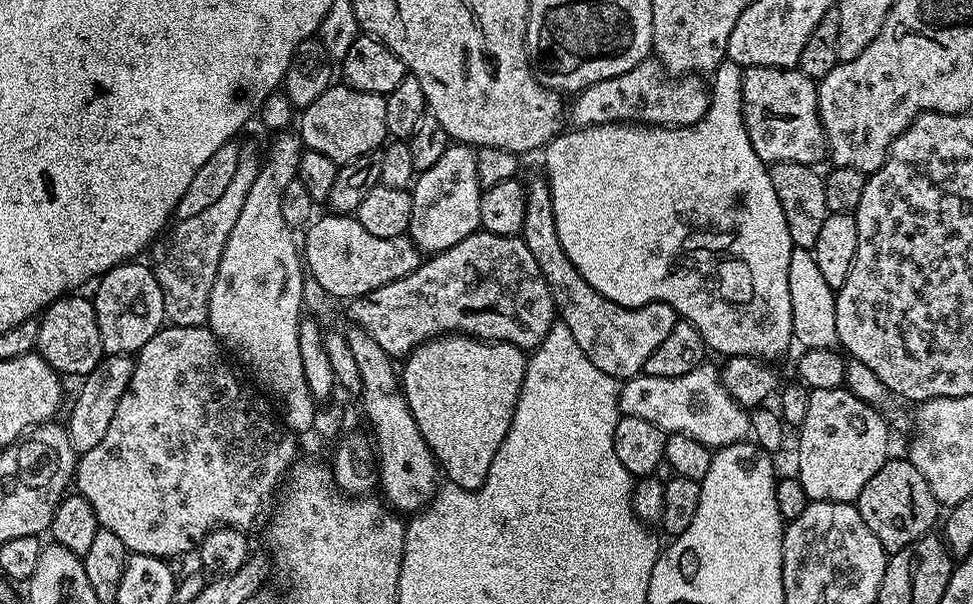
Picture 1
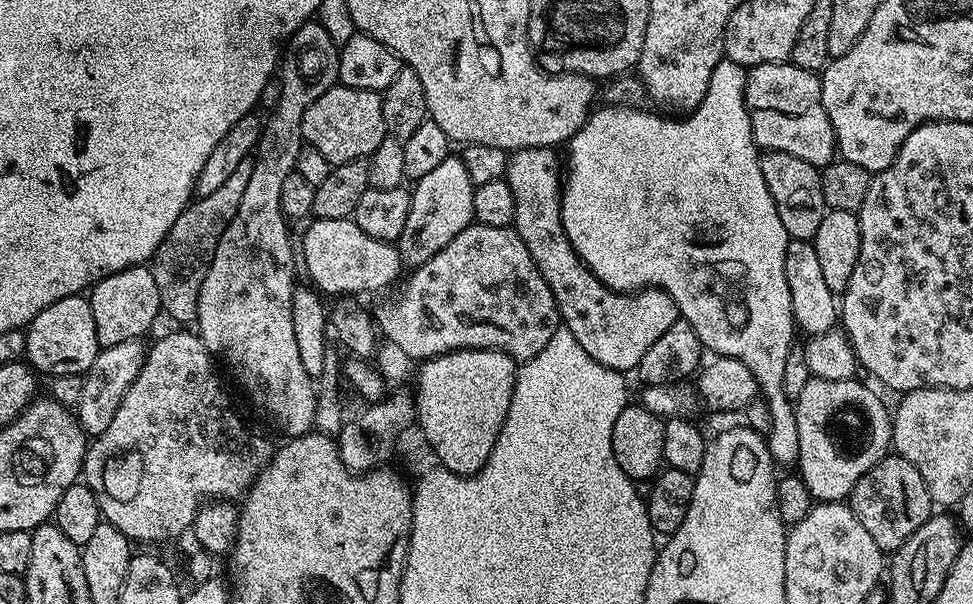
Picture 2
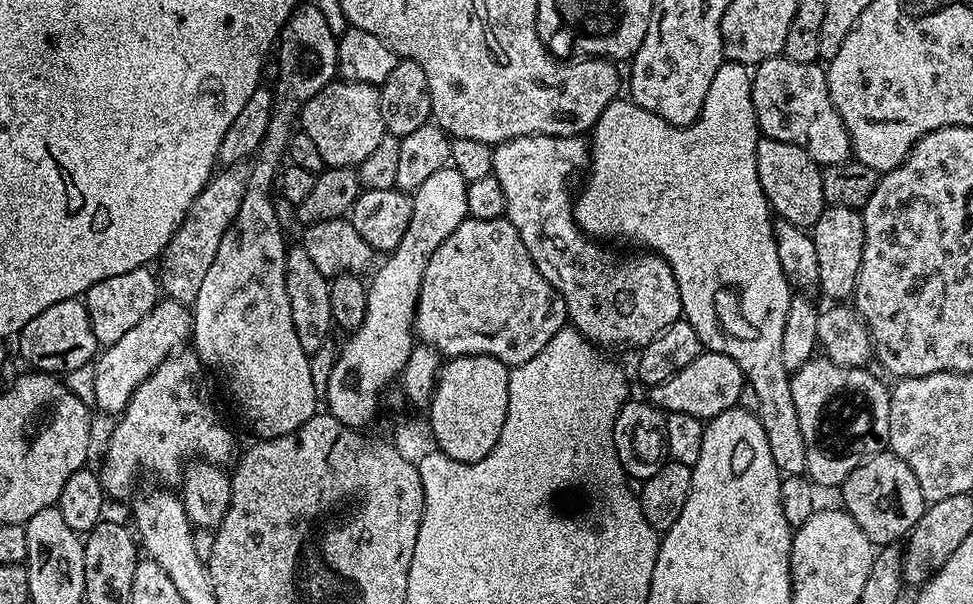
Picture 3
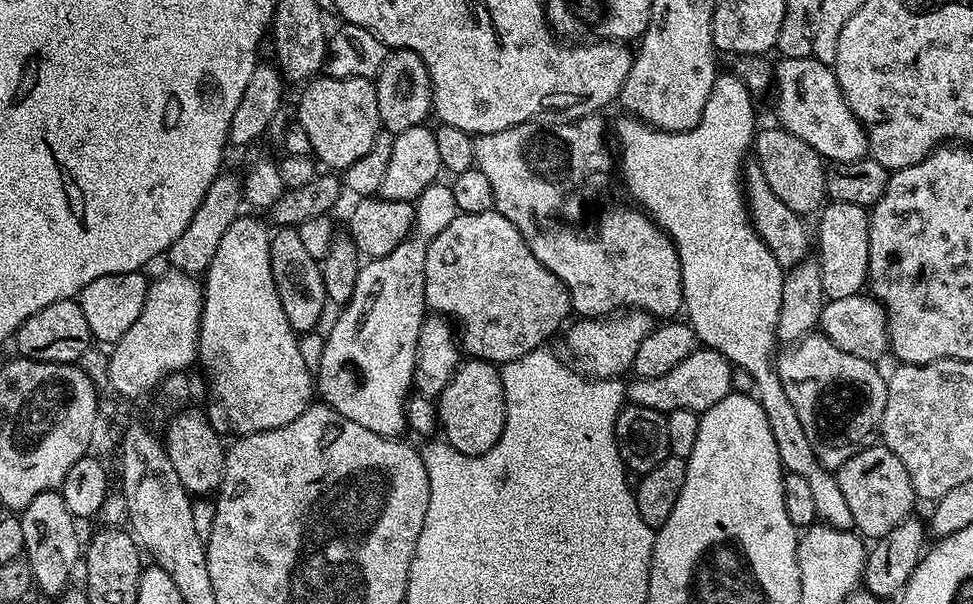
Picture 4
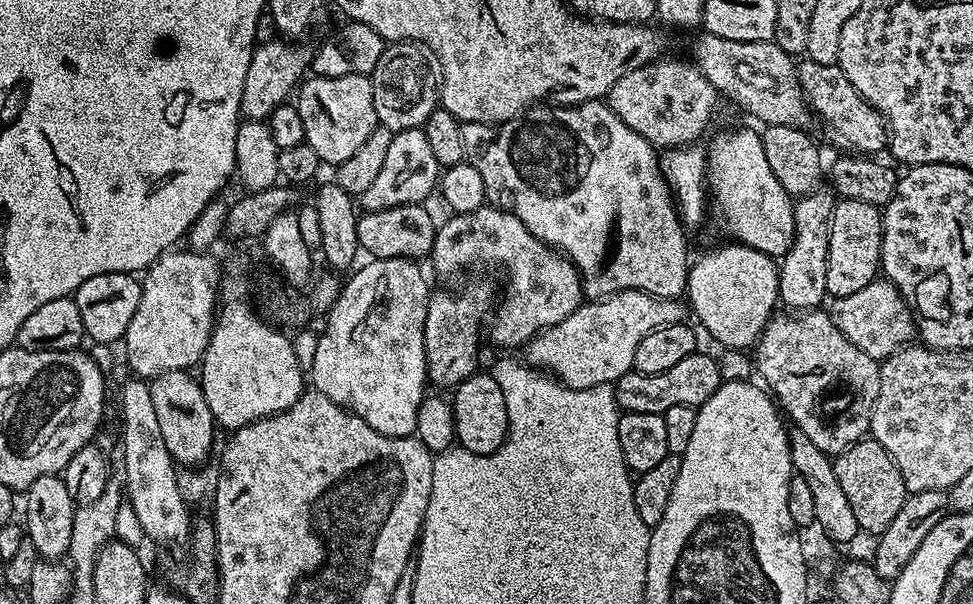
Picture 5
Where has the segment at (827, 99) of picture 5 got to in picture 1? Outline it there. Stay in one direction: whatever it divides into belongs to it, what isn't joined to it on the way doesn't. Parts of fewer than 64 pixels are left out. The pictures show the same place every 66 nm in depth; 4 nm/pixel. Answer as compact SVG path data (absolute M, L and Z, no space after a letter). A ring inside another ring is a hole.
M745 68L744 77L742 78L742 110L744 111L744 121L746 122L746 134L754 146L754 154L769 166L781 164L782 162L798 162L809 166L819 165L820 159L828 156L828 143L824 137L824 127L820 121L820 111L818 110L818 84L817 81L811 80L806 74L802 74L796 68Z

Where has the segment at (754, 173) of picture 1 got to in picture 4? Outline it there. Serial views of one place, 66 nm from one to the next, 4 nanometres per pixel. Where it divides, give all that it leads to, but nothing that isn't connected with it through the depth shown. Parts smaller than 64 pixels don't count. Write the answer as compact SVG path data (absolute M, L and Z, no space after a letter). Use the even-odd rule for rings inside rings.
M720 74L710 90L701 120L685 132L664 132L660 128L650 127L635 116L621 115L621 120L616 124L616 132L620 135L618 172L620 168L625 190L637 200L633 201L651 216L676 247L682 270L683 311L688 312L686 320L696 331L697 341L703 347L713 348L722 354L729 364L750 374L756 383L754 395L766 414L766 422L770 422L770 434L774 434L774 442L778 446L781 468L785 472L799 474L809 484L814 497L814 510L823 523L830 528L851 529L852 515L842 494L842 486L838 486L835 475L818 462L814 446L810 446L810 438L806 438L802 421L790 398L786 398L786 390L782 390L782 382L776 373L774 353L778 348L778 310L782 310L782 282L786 272L778 266L774 254L752 225L752 217L748 214L742 169L746 164L744 155L747 152L749 155L758 131L756 108L752 100L753 93L748 91L739 76Z

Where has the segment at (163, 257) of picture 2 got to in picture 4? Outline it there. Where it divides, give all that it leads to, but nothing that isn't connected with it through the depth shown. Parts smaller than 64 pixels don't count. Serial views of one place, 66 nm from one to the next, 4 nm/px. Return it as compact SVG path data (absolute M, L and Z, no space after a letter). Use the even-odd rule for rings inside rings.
M221 174L210 182L210 190L206 190L206 198L194 210L194 218L190 218L190 226L178 234L178 238L172 243L166 253L171 267L178 272L184 272L187 276L199 277L207 272L214 254L218 254L218 242L222 242L222 234L230 230L230 226L241 215L242 208L242 180L239 175L227 176Z

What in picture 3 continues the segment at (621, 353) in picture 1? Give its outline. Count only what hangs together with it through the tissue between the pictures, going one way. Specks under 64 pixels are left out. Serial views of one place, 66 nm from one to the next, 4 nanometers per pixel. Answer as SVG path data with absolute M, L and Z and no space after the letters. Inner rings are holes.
M519 136L504 140L492 149L492 175L498 178L502 194L506 194L504 216L518 230L542 278L546 278L546 282L550 282L550 286L554 286L566 302L571 327L581 332L584 339L593 345L639 350L662 334L666 326L681 319L682 298L678 282L661 256L644 250L633 260L615 260L606 249L596 245L599 243L595 239L581 232L576 225L573 193L581 183L582 174L587 173L589 168L589 145L578 136Z

